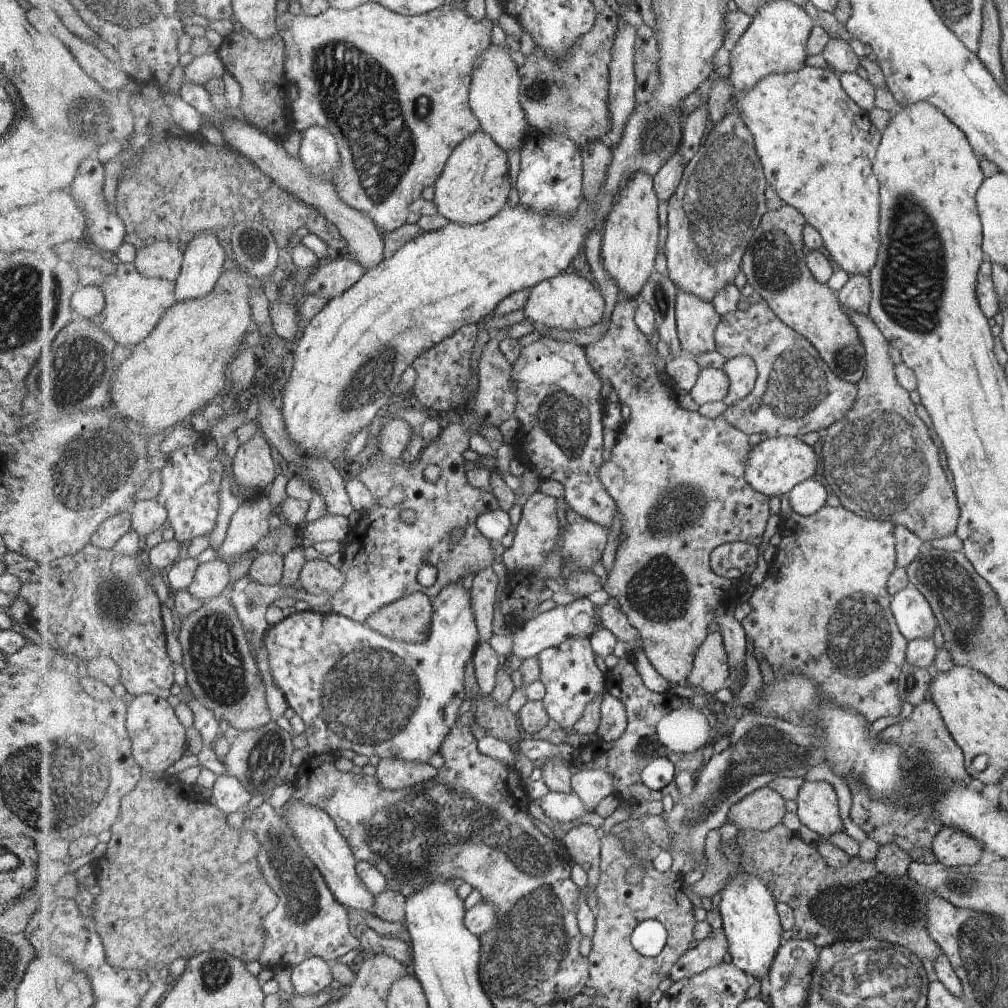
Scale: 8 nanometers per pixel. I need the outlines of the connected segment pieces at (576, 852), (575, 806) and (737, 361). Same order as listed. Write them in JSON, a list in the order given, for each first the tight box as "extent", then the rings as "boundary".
[{"extent":[562,824,602,863],"boundary":[[[591,824],[575,825],[564,835],[562,842],[569,852],[573,863],[595,862],[595,854],[602,852],[602,838],[597,836]]]},{"extent":[541,791,589,823],"boundary":[[[550,791],[541,799],[544,815],[561,823],[579,820],[581,816],[585,816],[585,812],[589,812],[586,804],[575,792],[567,794]]]},{"extent":[724,354,759,408],"boundary":[[[740,354],[728,359],[724,369],[730,378],[730,391],[724,401],[730,408],[753,392],[759,377],[759,370],[753,355],[748,354]]]}]

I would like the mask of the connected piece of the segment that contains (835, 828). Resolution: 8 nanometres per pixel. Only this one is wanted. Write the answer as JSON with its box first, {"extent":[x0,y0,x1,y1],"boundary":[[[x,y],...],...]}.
{"extent":[795,781,845,838],"boundary":[[[805,781],[795,802],[802,824],[815,830],[821,838],[845,830],[839,816],[837,792],[829,782]]]}

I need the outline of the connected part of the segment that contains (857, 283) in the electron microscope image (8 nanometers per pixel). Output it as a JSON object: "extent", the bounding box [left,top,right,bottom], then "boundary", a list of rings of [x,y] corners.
{"extent":[837,274,872,316],"boundary":[[[865,274],[849,276],[848,281],[837,292],[844,310],[865,316],[870,314],[872,284]]]}

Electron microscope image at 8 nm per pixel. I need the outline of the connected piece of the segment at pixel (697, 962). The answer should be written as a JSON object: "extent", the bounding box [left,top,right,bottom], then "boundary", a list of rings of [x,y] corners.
{"extent":[671,926,729,982],"boundary":[[[723,926],[702,939],[693,949],[689,949],[671,969],[673,982],[691,979],[708,968],[723,963],[729,952],[729,939]]]}

